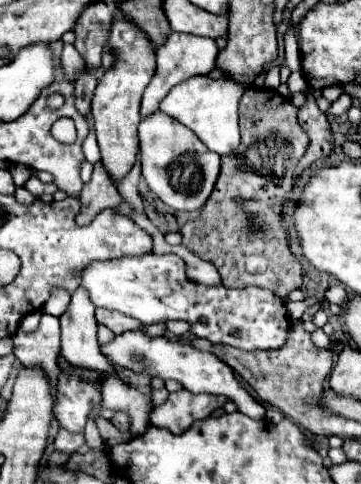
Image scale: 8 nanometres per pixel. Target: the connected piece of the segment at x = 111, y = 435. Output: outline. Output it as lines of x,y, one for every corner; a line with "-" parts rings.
91,414
89,415
89,417
95,419
101,437
106,442
106,444
110,447
114,447
119,443
125,443
132,438
130,432
123,432
119,430
109,420
106,420
101,417
96,417
95,415
91,415

